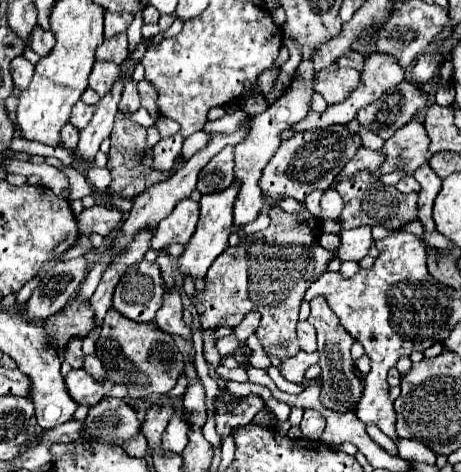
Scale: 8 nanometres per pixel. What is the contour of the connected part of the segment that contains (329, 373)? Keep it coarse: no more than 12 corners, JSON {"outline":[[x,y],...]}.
{"outline":[[324,298],[310,302],[318,334],[320,402],[352,412],[364,392],[350,356],[354,338]]}

